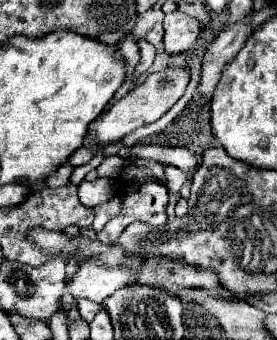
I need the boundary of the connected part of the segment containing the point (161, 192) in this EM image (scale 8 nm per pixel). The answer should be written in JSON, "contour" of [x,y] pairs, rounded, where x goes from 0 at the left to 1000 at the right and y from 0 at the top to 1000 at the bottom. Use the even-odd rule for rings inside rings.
{"contour":[[[448,538],[444,621],[357,685],[365,715],[408,715],[480,650],[531,656],[552,679],[588,679],[603,653],[610,568],[588,538]]]}

